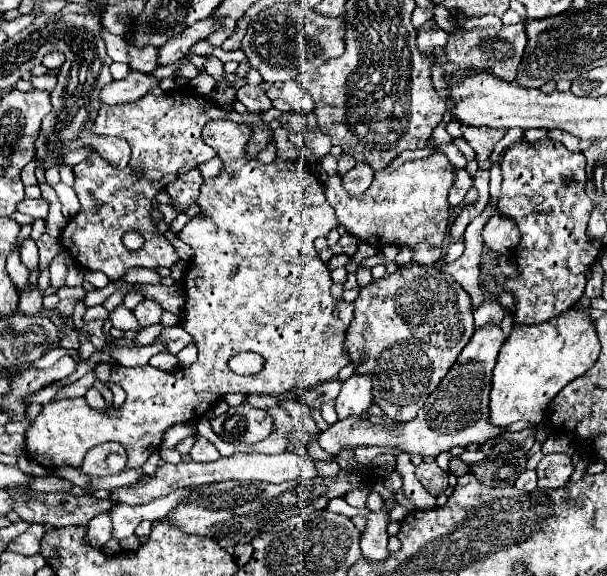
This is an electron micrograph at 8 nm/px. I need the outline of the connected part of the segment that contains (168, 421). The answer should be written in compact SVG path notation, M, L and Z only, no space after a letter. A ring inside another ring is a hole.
M213 120L209 122L205 128L203 128L203 140L213 146L213 150L217 150L217 156L223 160L223 170L219 172L219 176L215 176L209 184L203 184L201 186L201 196L197 198L197 204L201 208L201 214L197 214L181 232L179 232L179 238L189 244L193 248L193 260L189 264L189 270L185 274L185 294L187 294L187 302L185 302L185 312L183 312L183 328L195 338L195 344L197 344L197 350L199 350L199 358L197 362L191 366L191 368L177 368L173 372L164 372L163 370L157 369L153 366L137 366L137 368L125 368L125 366L119 366L119 368L113 368L113 374L111 374L111 380L117 382L127 398L125 398L125 404L115 410L113 406L107 410L107 412L99 412L91 406L87 406L85 398L65 398L65 400L55 400L55 402L49 402L43 406L43 410L39 412L39 416L31 422L31 426L27 428L25 432L25 438L27 438L27 454L43 464L45 468L59 468L59 466L73 466L73 468L79 468L81 462L83 462L83 456L87 454L89 448L97 446L97 444L103 444L103 442L119 442L125 446L127 454L129 454L129 466L131 468L139 468L163 442L163 434L179 424L179 422L199 422L201 416L225 394L231 394L231 392L241 392L245 396L249 394L269 394L269 396L281 396L281 394L287 394L291 392L293 388L313 388L321 382L327 382L327 380L333 380L339 370L343 366L349 364L349 358L345 354L345 332L347 332L347 326L349 322L353 319L354 306L353 302L346 303L346 312L341 314L341 316L333 316L333 310L335 310L335 300L331 298L331 276L329 276L329 270L327 266L319 260L319 254L313 246L313 240L319 238L319 236L327 236L335 226L337 226L337 216L333 212L333 208L329 206L327 198L325 198L325 188L323 184L319 182L317 177L309 171L305 166L297 161L293 160L283 160L283 158L275 158L271 164L263 164L259 160L243 160L243 144L249 140L249 128L243 126L243 124L235 124L235 122L229 122L229 120ZM241 352L255 352L259 356L265 358L265 366L261 372L257 374L251 374L251 376L239 376L239 374L233 374L233 370L227 366L229 358L233 358L235 354L241 354Z

